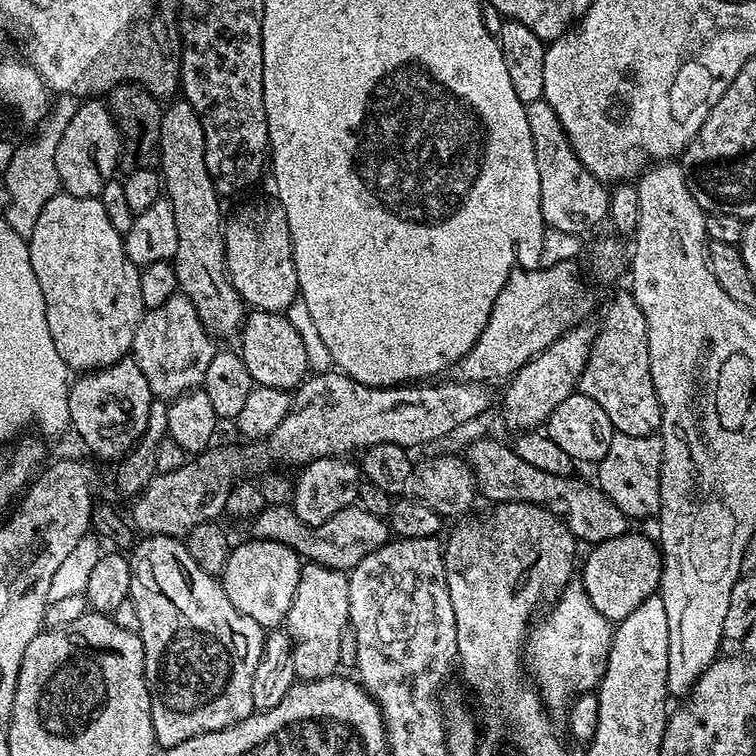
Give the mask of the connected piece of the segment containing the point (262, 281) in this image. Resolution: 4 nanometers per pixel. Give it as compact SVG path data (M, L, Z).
M269 200L244 204L232 217L227 217L224 225L225 262L229 278L245 305L261 312L283 313L288 310L284 308L297 303L300 287L284 208Z

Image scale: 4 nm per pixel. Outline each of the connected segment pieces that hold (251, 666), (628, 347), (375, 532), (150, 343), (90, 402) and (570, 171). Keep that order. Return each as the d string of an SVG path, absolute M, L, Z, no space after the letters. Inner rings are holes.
M145 535L143 539L135 545L134 555L131 557L132 581L130 582L130 598L134 602L134 610L138 610L138 622L140 623L139 635L141 644L144 647L145 656L145 678L148 680L148 689L152 694L158 697L172 712L153 711L153 730L156 734L156 744L160 748L173 748L190 738L200 736L204 732L217 732L220 728L229 728L230 725L236 724L241 716L243 720L251 716L254 709L251 702L250 686L254 682L254 670L258 670L258 662L262 658L264 649L265 629L254 622L254 618L246 618L238 610L234 610L234 602L226 598L224 588L220 585L219 579L202 570L198 570L197 564L190 558L190 550L183 539L175 536Z
M624 290L616 296L616 301L608 308L608 317L604 320L604 329L595 333L595 340L589 352L589 360L582 370L578 383L579 395L594 398L602 410L606 410L606 418L610 418L613 429L631 436L651 436L660 427L660 403L654 390L654 382L650 374L650 354L648 353L648 327L646 318L640 313L638 302L631 291Z
M356 504L342 508L324 524L314 528L299 519L293 507L289 505L266 506L259 515L253 517L250 527L255 539L282 542L309 563L343 572L351 570L366 554L387 544L392 536L391 529L383 517L368 513Z
M183 294L174 295L170 302L162 302L162 306L145 311L134 334L131 355L145 374L153 397L171 402L203 385L206 366L210 366L210 358L214 358L218 350L211 338L194 303Z
M121 360L77 375L68 389L68 418L80 440L100 460L120 462L131 451L147 420L124 420L124 363Z
M543 98L526 106L526 122L530 122L530 134L534 138L534 158L538 162L540 205L545 225L566 235L583 237L584 232L609 219L609 189L594 178L582 162L578 162L578 156L562 130L562 122L558 122L558 114L554 114L554 108Z

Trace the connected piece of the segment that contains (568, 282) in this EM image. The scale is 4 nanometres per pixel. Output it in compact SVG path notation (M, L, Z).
M573 261L516 270L492 307L490 318L474 346L450 369L453 381L488 382L491 376L511 378L524 364L546 351L568 329L575 328L592 308L592 300L576 277Z

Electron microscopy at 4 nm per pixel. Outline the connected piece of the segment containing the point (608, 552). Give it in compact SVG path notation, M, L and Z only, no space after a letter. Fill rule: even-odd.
M629 530L622 536L602 541L591 551L584 560L582 579L586 594L590 602L594 602L594 610L598 610L598 614L619 622L625 620L643 600L657 595L664 561L655 539L647 540L635 530Z

